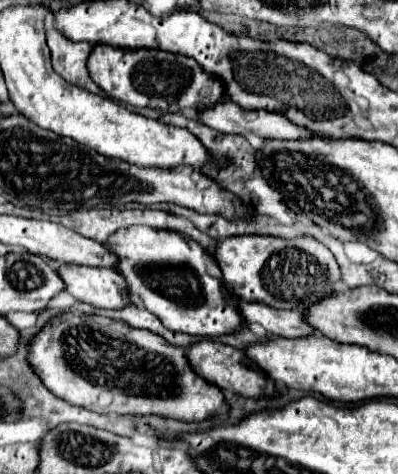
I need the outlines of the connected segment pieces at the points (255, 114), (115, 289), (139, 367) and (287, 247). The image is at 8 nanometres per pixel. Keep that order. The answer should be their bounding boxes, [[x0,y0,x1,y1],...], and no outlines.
[[200,101,314,141],[58,265,132,309],[28,313,230,421],[214,235,342,311]]

